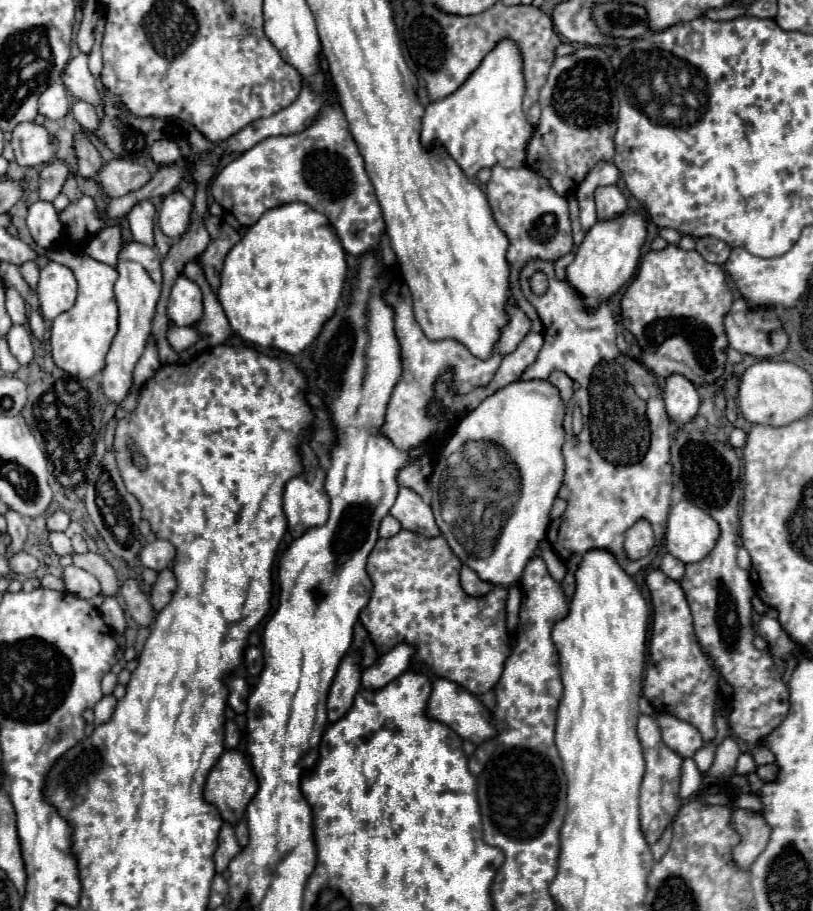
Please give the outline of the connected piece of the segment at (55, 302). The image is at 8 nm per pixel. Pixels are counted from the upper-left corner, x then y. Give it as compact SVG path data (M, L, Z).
M48 262L40 270L38 298L42 316L54 320L58 314L70 310L76 300L76 278L74 272L58 262Z

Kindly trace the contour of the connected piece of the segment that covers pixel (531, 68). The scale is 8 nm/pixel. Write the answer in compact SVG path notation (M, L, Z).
M420 2L408 10L404 28L404 42L408 46L410 58L414 60L418 74L426 80L430 100L440 100L452 94L460 84L480 66L482 58L496 46L502 38L512 38L524 56L524 76L526 76L526 96L524 110L538 102L538 92L544 86L550 66L556 58L556 48L562 44L560 36L554 32L552 20L536 6L504 6L496 2L492 8L474 16L446 14L432 2Z

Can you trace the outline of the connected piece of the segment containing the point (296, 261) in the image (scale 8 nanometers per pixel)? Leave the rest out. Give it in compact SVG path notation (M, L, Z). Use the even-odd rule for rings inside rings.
M282 204L264 212L228 252L218 300L230 328L242 340L260 348L298 354L314 342L326 320L334 316L346 274L346 252L330 220L306 204Z

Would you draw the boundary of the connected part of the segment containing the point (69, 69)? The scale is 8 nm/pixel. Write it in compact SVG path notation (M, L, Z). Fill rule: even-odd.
M80 52L76 58L70 60L70 66L66 66L66 70L64 70L62 82L68 86L68 90L74 98L84 100L92 106L102 104L102 92L100 92L96 78L88 70L88 56L86 54Z

